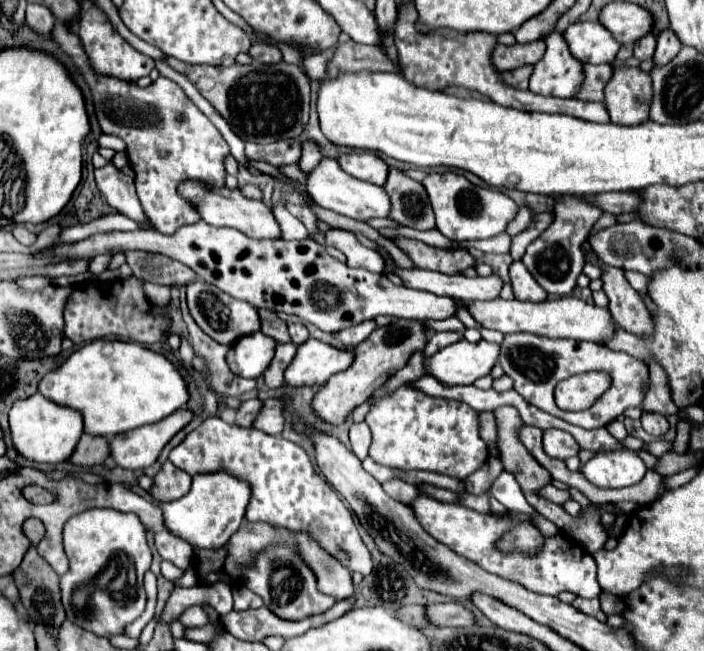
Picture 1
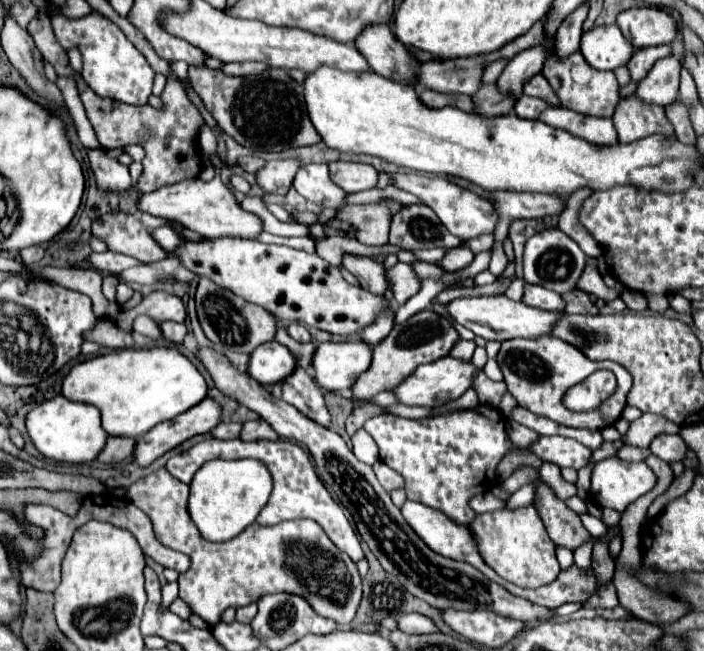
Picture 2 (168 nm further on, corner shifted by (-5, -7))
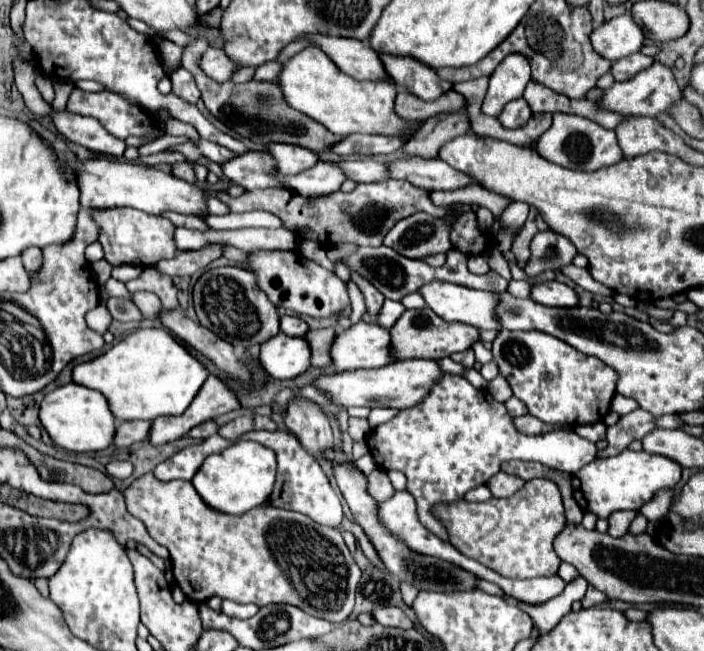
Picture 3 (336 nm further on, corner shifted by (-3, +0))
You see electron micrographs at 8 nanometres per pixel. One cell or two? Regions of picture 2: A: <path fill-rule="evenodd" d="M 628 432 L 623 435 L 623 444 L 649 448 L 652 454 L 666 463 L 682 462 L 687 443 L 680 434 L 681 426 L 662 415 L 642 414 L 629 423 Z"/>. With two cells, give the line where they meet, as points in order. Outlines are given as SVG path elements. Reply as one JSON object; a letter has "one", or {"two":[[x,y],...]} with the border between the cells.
{"A":{"two":[[678,434],[662,432],[649,443],[649,447]]}}

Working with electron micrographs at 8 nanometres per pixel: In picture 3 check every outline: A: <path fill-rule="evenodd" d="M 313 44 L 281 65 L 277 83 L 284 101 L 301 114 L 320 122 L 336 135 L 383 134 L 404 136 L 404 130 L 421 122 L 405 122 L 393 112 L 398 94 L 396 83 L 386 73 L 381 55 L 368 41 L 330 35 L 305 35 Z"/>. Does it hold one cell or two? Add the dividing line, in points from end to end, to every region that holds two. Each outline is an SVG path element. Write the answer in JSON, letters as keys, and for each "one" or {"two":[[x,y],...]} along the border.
{"A":{"two":[[312,44],[319,47],[349,77],[353,77],[356,80],[390,81]]}}

